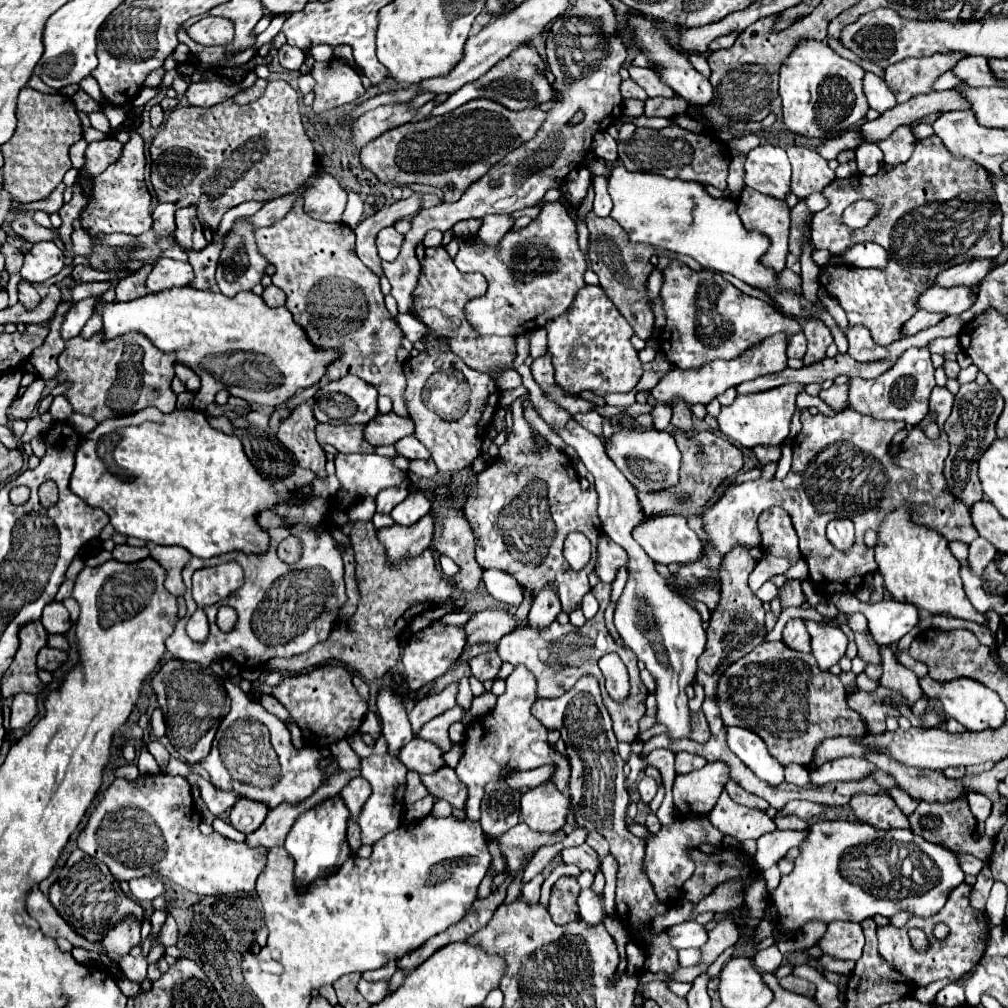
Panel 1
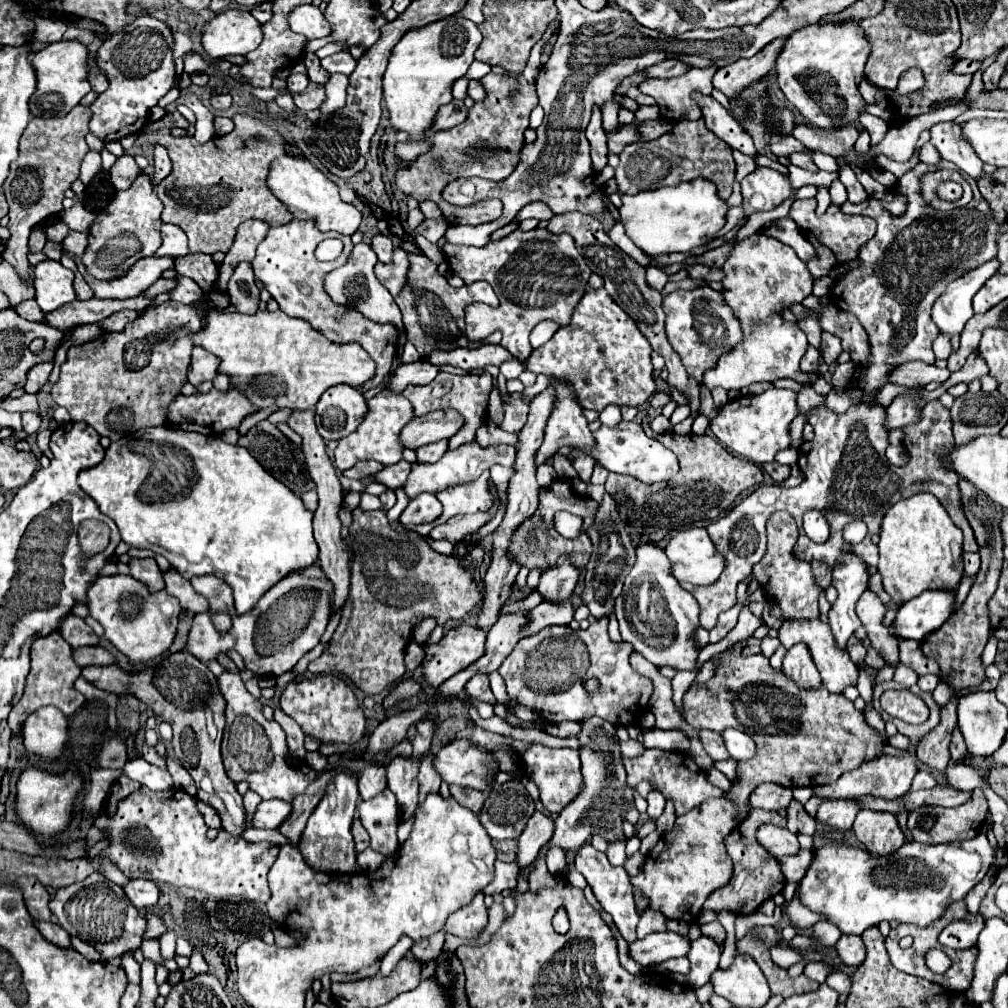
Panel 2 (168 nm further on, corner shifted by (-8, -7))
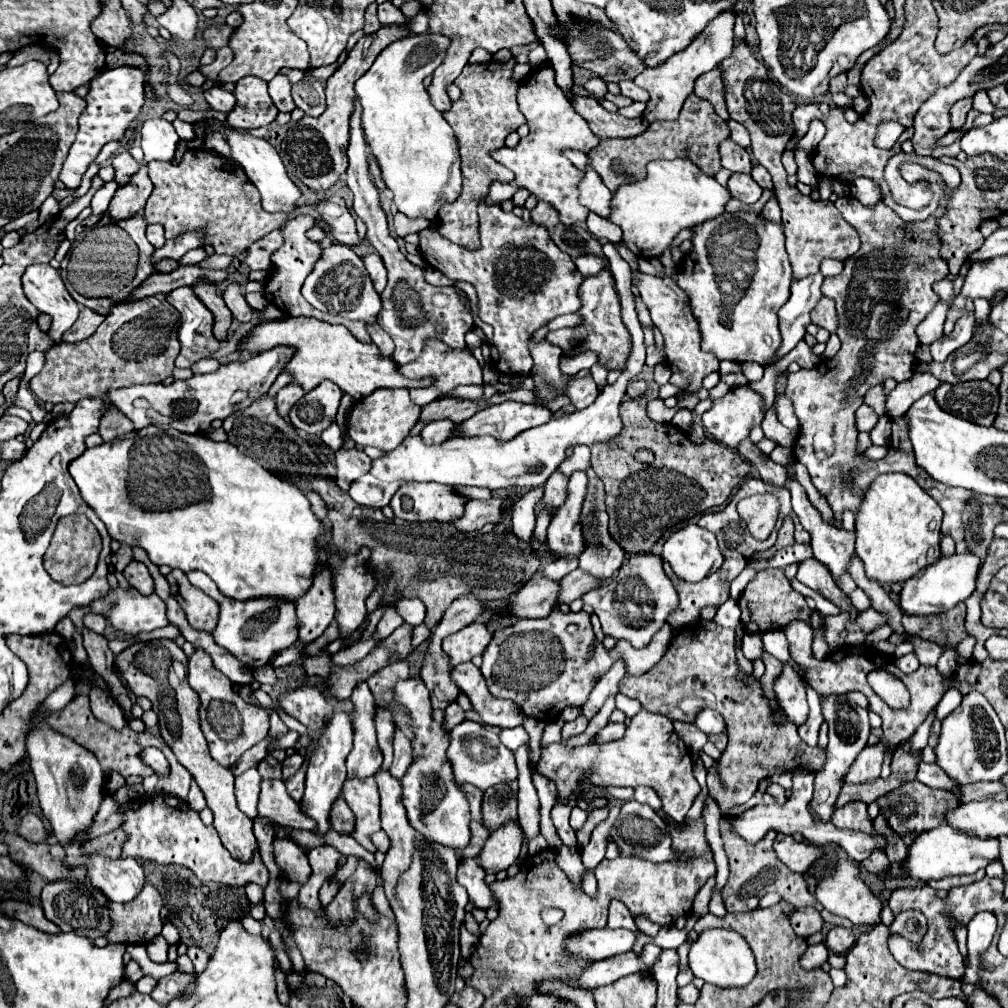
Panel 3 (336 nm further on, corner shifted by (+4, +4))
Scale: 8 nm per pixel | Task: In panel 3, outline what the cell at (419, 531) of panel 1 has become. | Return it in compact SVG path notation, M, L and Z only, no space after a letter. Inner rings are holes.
M492 496L490 500L468 500L464 504L464 514L452 522L460 532L478 532L484 524L500 520L500 512L506 500L502 496Z

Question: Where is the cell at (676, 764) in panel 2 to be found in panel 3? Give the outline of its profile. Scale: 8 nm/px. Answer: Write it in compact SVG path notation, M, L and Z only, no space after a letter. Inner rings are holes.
M642 708L630 726L626 728L624 738L608 744L584 744L568 748L564 742L554 742L542 748L542 756L536 764L536 772L552 780L558 788L558 796L566 802L578 800L590 786L652 786L662 800L664 812L682 822L692 802L700 794L700 784L692 774L692 756L688 746L676 736L672 720L662 714L648 712ZM590 774L582 784L582 776Z

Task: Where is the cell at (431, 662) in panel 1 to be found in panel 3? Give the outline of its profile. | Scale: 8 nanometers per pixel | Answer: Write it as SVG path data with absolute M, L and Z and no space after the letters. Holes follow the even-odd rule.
M472 622L470 626L462 628L456 634L450 634L442 642L442 650L450 658L452 666L458 666L462 662L470 662L474 656L480 656L488 642L492 640L486 624Z

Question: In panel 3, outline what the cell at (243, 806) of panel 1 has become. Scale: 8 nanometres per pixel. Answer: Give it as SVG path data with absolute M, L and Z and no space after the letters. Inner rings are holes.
M262 780L258 816L270 818L274 824L284 826L284 828L312 830L312 820L308 820L300 812L298 802L294 802L288 796L282 780Z

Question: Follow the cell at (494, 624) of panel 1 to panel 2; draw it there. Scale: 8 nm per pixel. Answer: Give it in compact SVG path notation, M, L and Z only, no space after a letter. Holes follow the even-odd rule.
M572 599L544 601L532 609L532 623L526 627L526 635L534 635L548 625L568 625L574 619Z

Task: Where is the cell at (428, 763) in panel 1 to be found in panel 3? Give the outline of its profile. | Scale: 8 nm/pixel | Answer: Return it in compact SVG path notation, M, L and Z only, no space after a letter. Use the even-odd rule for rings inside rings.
M464 720L450 730L448 760L452 764L454 778L460 784L472 784L480 790L486 790L492 784L500 784L500 782L510 784L518 776L516 764L514 764L514 754L498 740L498 736L492 730L484 728L478 722L470 722L470 720Z

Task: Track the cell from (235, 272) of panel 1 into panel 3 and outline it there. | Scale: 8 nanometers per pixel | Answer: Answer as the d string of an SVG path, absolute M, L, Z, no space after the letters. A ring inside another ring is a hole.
M228 282L226 290L222 292L222 298L226 306L230 308L230 312L234 314L234 318L238 318L240 322L248 322L252 318L252 310L244 298L240 282Z

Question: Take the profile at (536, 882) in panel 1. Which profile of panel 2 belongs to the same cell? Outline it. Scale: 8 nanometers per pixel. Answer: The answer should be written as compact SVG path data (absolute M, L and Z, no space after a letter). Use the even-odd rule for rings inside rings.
M550 845L548 853L546 853L546 861L548 861L548 871L550 873L558 873L566 867L566 853L562 847Z

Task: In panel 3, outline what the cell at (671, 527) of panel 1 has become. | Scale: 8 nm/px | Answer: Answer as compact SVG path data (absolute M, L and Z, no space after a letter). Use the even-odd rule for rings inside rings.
M688 524L674 532L662 550L662 558L672 566L676 576L688 582L700 582L722 564L716 536L698 524Z

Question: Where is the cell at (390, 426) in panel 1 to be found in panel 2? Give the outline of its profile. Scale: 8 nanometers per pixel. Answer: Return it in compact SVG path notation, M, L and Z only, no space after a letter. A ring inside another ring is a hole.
M452 409L432 411L410 421L400 433L400 441L404 443L404 447L418 449L432 441L450 439L454 433L460 431L462 425L464 425L464 417L458 411Z

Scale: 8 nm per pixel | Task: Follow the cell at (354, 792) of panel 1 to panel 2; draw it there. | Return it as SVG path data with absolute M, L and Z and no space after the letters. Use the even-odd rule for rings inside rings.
M368 765L358 777L360 799L372 799L386 789L386 765Z

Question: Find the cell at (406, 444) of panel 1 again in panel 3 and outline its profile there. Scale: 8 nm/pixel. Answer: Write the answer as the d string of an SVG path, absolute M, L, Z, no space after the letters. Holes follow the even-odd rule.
M436 420L436 422L430 422L422 428L420 438L426 444L442 444L444 440L448 440L452 428L454 428L454 422L450 422L450 420Z

